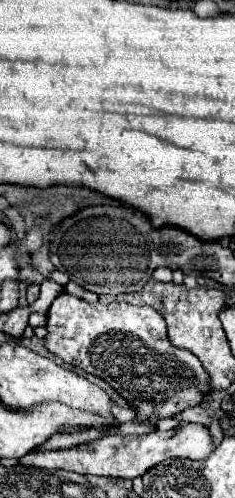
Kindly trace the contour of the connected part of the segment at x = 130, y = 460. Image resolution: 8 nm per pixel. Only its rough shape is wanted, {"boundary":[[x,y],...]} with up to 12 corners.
{"boundary":[[209,428],[103,436],[29,452],[23,466],[135,478],[167,458],[205,460]]}

